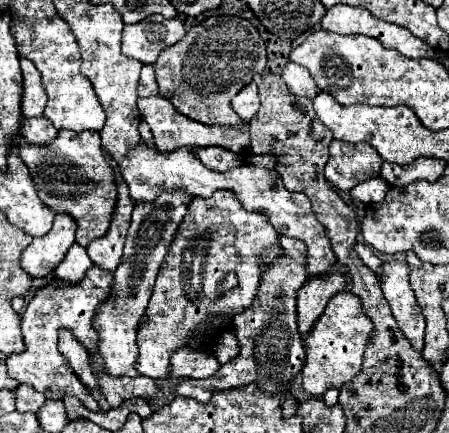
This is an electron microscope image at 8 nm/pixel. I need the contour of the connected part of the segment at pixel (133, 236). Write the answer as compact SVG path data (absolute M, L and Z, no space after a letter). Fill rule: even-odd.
M162 190L154 202L138 202L134 206L130 230L128 230L126 244L124 244L124 256L122 256L120 266L114 272L112 296L100 306L100 312L94 320L96 330L100 334L98 346L100 346L100 354L104 360L104 368L108 368L112 376L136 376L138 374L138 370L134 368L138 360L138 346L136 346L138 322L142 318L142 312L148 306L154 280L160 272L166 250L172 244L172 238L176 236L180 220L184 220L188 212L190 200L192 196L186 190L176 190L176 192Z

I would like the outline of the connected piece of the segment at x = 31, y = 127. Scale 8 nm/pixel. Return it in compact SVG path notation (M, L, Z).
M44 116L24 120L24 136L22 138L30 144L36 144L36 146L50 144L52 140L56 140L56 134L58 134L58 130L52 128L52 124Z

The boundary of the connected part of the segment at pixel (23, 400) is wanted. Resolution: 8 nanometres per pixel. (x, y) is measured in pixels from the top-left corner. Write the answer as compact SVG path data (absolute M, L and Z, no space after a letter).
M20 384L16 390L16 410L18 412L36 412L44 406L46 398L36 392L32 386L28 384Z

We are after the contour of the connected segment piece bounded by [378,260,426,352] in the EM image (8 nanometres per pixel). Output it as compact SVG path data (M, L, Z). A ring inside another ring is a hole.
M390 260L382 264L382 274L378 278L380 278L382 292L398 322L398 328L404 332L410 344L422 352L426 318L418 308L416 296L408 282L408 274L410 274L410 268L406 262Z

